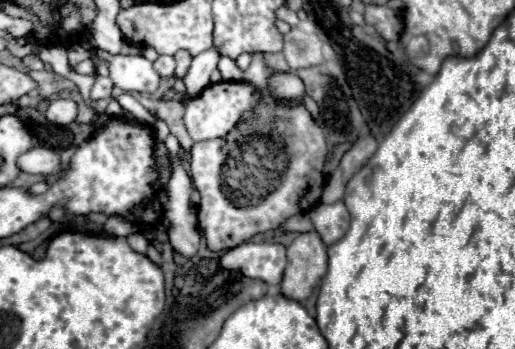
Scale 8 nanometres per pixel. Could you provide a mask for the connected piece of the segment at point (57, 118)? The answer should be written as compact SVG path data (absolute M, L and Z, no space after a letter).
M56 98L56 100L50 100L48 102L48 108L46 108L46 118L54 124L60 124L60 126L66 126L70 122L74 122L76 118L76 104L72 100L64 100L64 98Z

